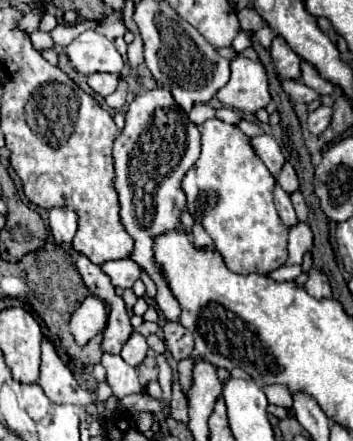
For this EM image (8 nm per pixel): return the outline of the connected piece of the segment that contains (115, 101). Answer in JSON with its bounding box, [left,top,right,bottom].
[106,79,128,111]

